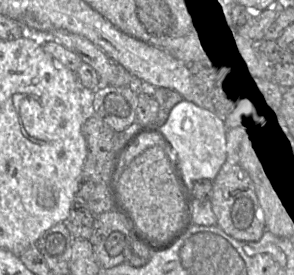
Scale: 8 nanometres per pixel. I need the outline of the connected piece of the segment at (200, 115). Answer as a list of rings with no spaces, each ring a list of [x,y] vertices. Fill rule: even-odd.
[[[183,99],[173,106],[161,127],[162,138],[171,148],[185,185],[191,187],[199,179],[214,180],[226,162],[226,129],[213,110],[201,108]]]

